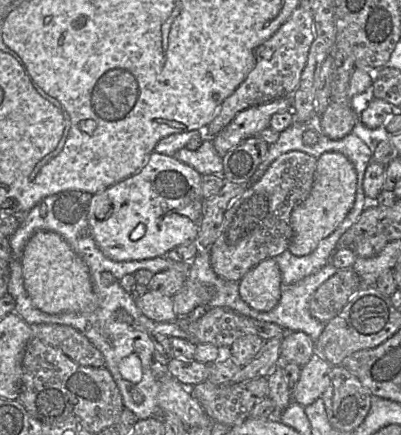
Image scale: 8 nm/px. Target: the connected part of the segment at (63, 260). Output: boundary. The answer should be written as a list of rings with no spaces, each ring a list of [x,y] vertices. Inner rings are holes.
[[[38,231],[27,242],[21,260],[24,288],[33,305],[47,314],[90,313],[97,309],[89,269],[58,233]]]

